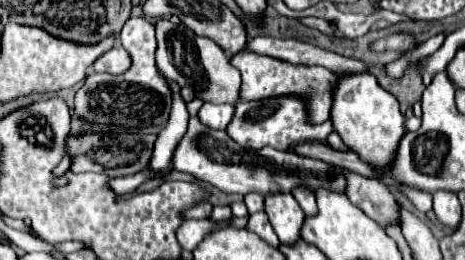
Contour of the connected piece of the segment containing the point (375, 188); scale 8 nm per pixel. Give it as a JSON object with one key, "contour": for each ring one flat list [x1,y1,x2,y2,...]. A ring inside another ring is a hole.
{"contour":[[345,170,345,176,347,176,345,194,353,204,357,204,369,218,373,218,383,228,387,228,389,224,399,224,401,206,393,192,389,192,389,188,381,186,373,178,355,172]]}

